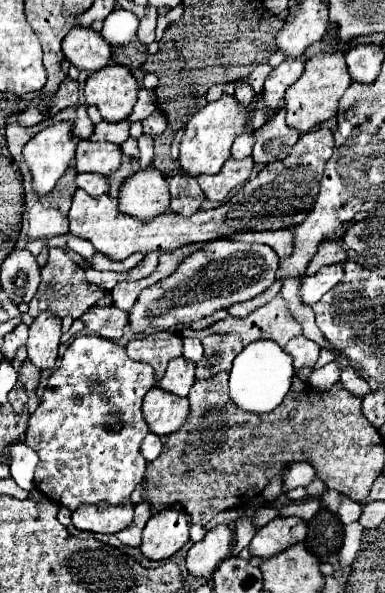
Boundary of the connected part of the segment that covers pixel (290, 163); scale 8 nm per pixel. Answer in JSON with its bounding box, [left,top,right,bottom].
[70,128,334,260]

